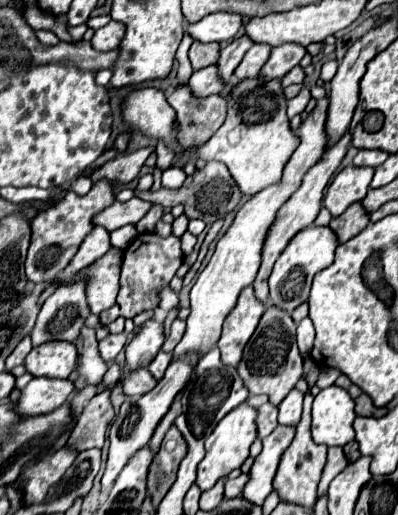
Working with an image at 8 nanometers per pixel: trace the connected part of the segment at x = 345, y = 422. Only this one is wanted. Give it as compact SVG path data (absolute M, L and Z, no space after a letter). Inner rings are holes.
M329 386L321 390L313 400L313 426L311 436L317 444L325 446L345 446L355 438L355 402L339 386Z

